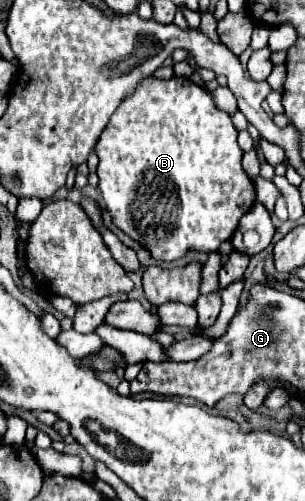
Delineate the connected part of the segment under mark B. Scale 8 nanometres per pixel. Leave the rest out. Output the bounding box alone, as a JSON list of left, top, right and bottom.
[95,74,255,262]

